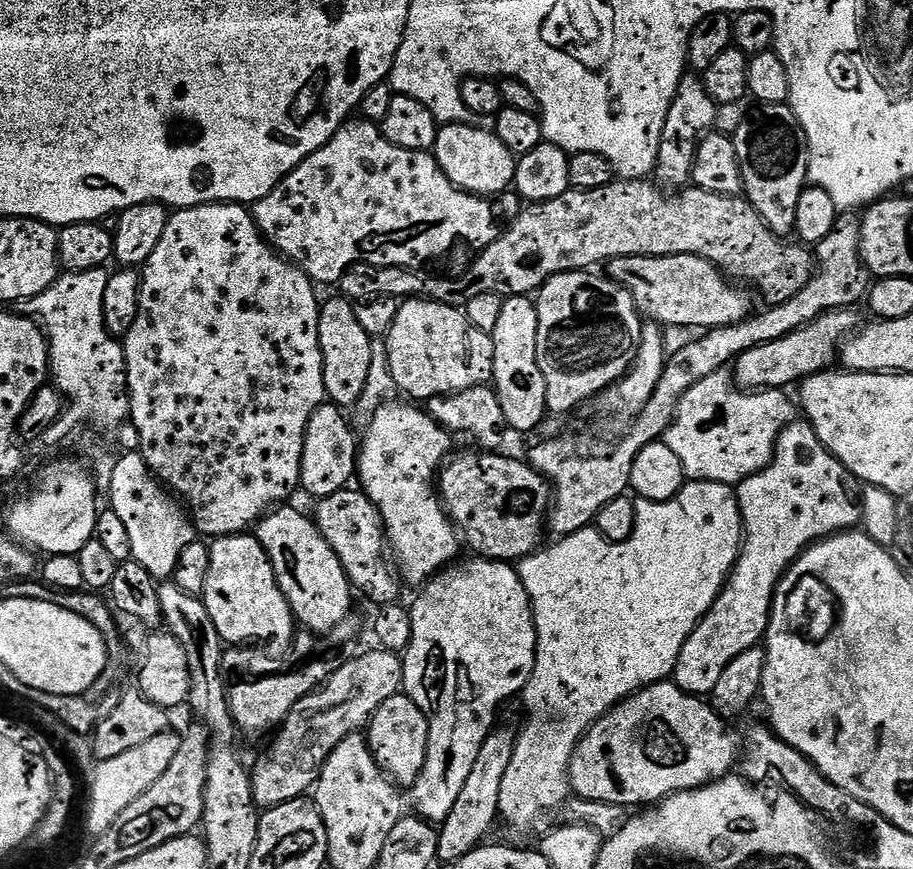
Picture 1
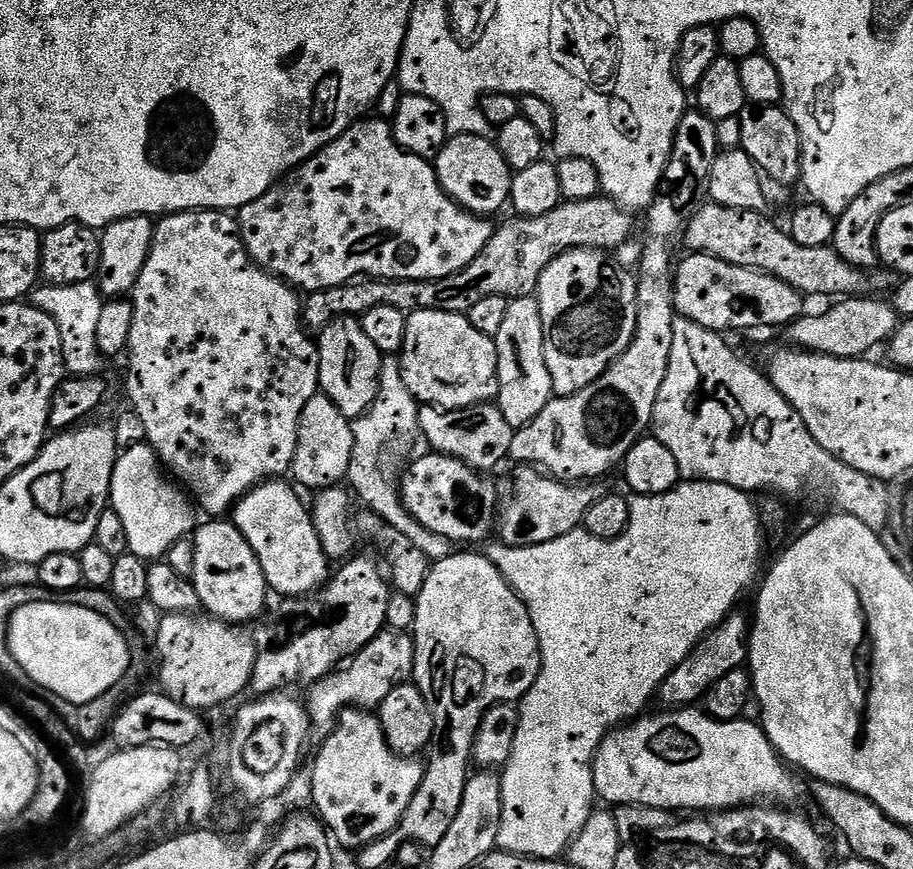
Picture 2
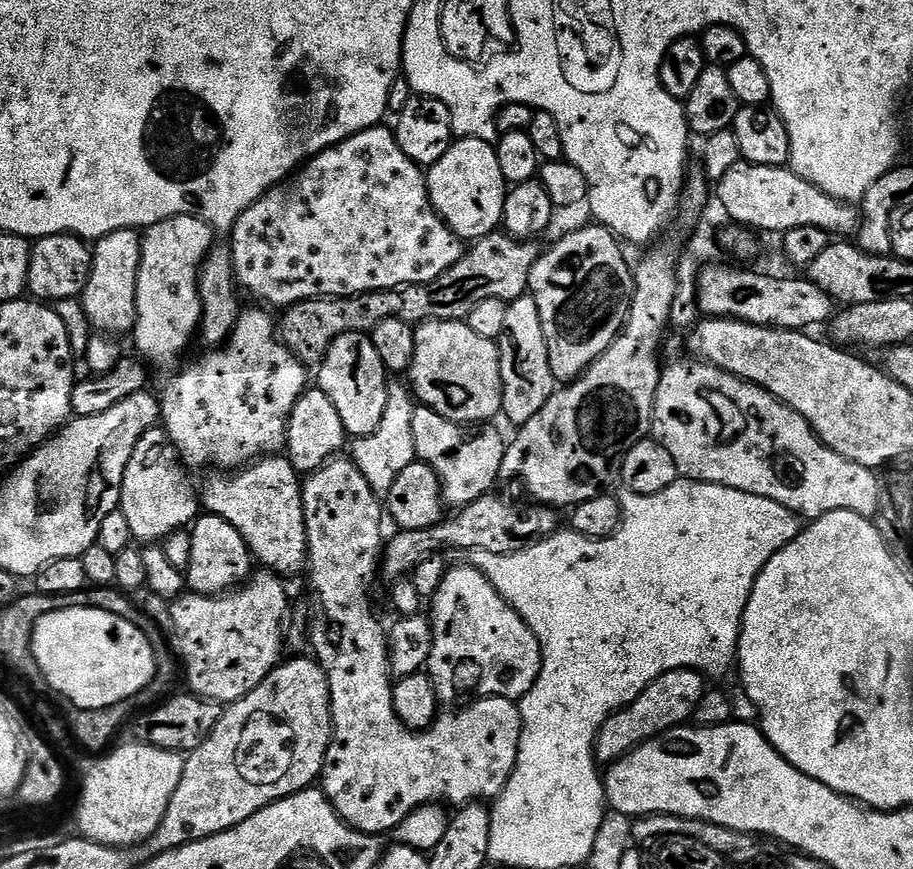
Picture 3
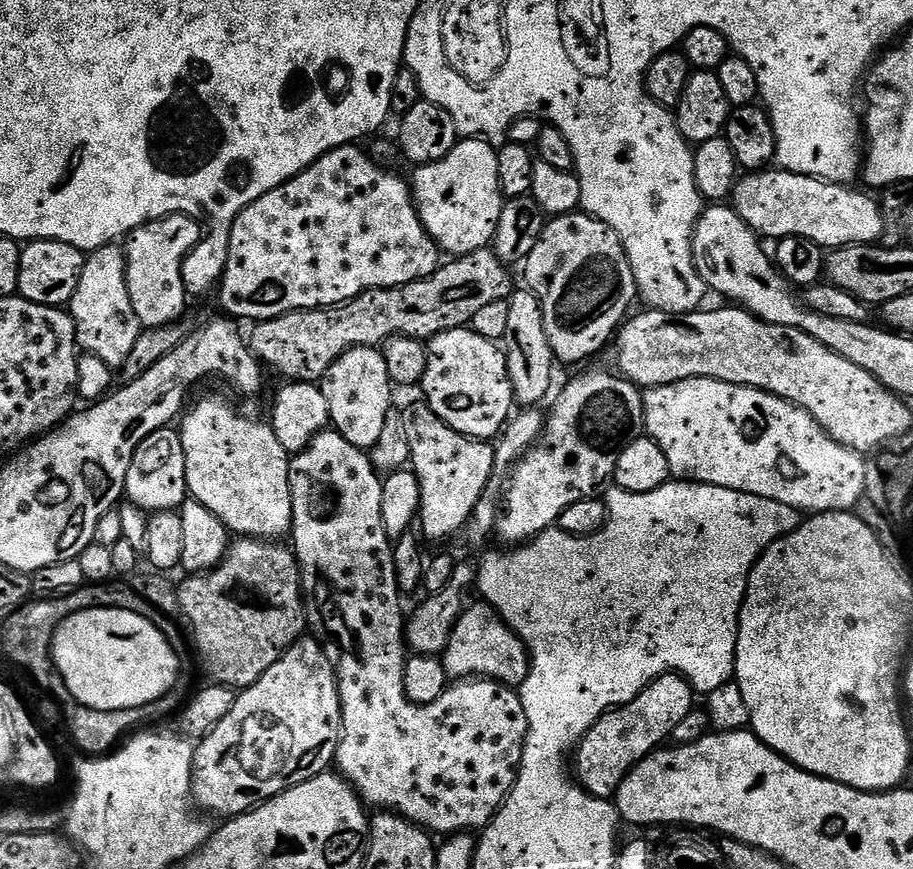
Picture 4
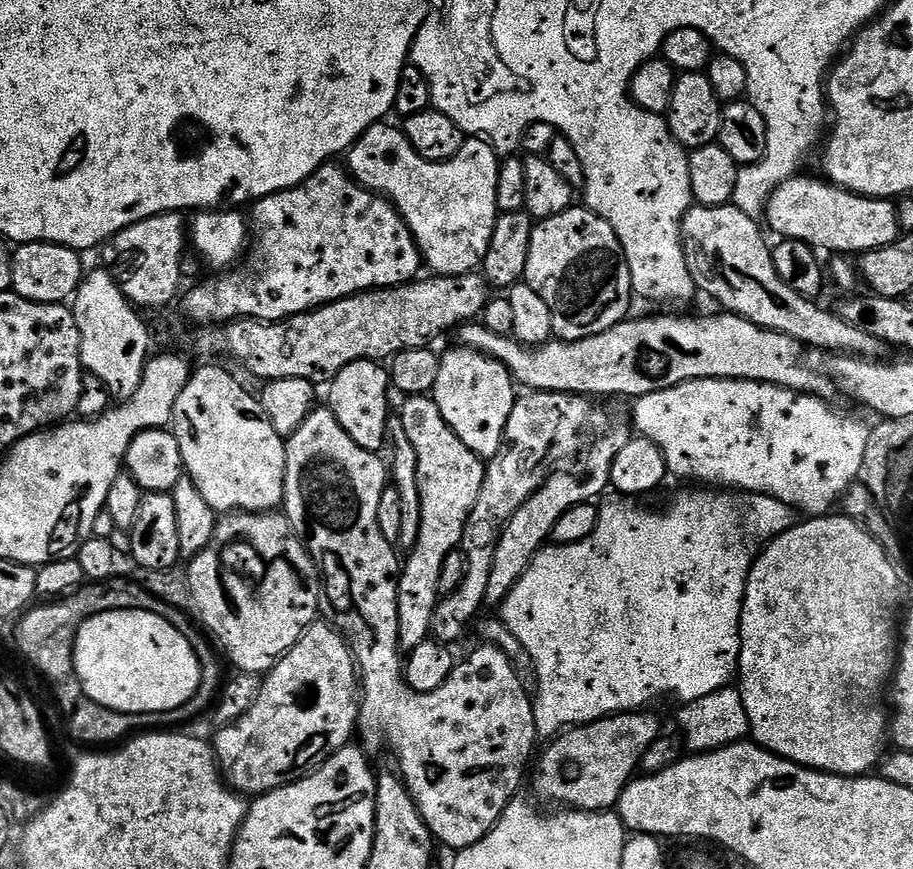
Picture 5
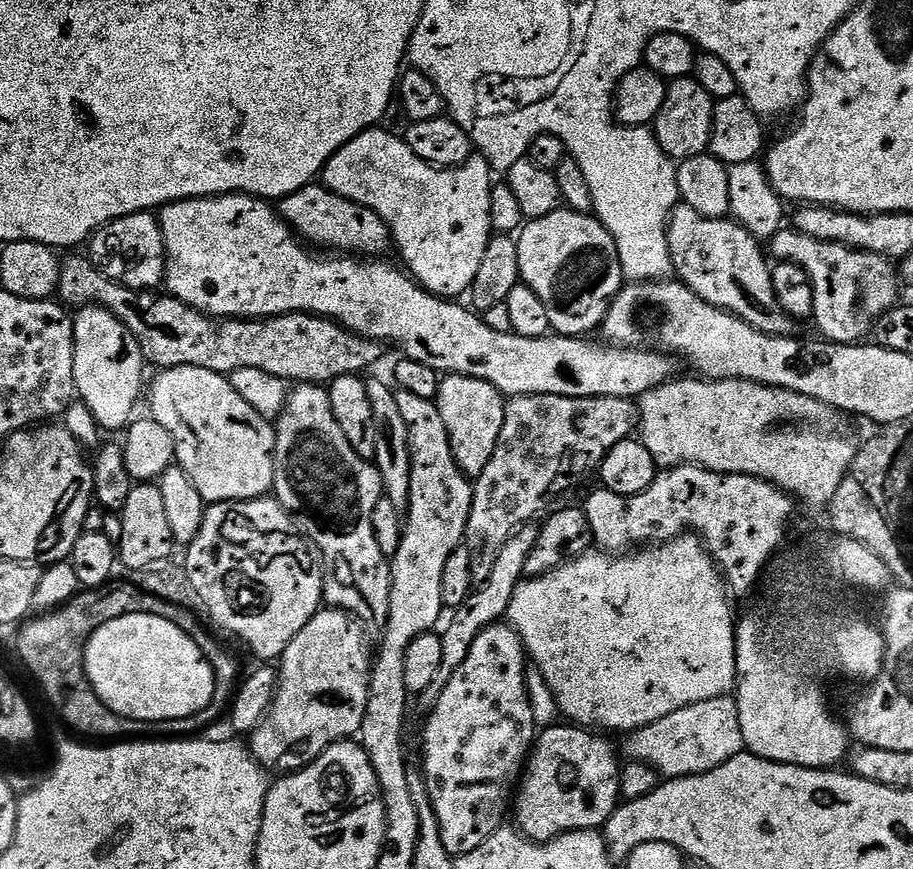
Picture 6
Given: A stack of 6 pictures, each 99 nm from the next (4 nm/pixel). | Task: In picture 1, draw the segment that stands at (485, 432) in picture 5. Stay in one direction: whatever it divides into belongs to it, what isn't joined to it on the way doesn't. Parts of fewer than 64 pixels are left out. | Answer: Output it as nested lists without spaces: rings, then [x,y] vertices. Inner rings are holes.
[[[408,298],[403,301],[398,310],[398,318],[394,318],[394,326],[390,326],[387,337],[388,356],[390,374],[393,375],[393,381],[400,392],[404,391],[405,397],[411,398],[416,402],[426,402],[435,396],[445,396],[451,392],[461,392],[462,390],[470,390],[479,384],[488,384],[492,380],[492,371],[494,370],[494,342],[491,335],[482,330],[478,330],[478,326],[470,326],[470,322],[464,316],[463,311],[458,308],[452,308],[448,304],[439,304],[427,298]]]

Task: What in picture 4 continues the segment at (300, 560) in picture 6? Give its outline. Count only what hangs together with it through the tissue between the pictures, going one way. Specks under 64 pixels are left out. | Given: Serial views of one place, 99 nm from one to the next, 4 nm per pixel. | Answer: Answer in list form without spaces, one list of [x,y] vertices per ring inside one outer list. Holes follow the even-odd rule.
[[[236,538],[229,543],[228,553],[222,558],[222,562],[216,567],[211,568],[209,572],[189,575],[188,580],[179,581],[176,593],[178,594],[178,602],[180,603],[180,616],[188,619],[188,624],[192,627],[192,640],[196,643],[196,648],[200,651],[200,656],[204,659],[204,664],[208,667],[211,678],[217,684],[223,684],[224,687],[233,690],[243,690],[249,688],[254,682],[258,682],[258,678],[262,678],[262,674],[266,674],[266,670],[270,670],[270,666],[274,666],[274,662],[278,662],[281,656],[301,639],[306,632],[306,601],[304,599],[304,586],[300,574],[300,563],[296,561],[296,553],[291,547],[285,546],[280,542],[269,542],[267,540],[258,540],[255,538]]]

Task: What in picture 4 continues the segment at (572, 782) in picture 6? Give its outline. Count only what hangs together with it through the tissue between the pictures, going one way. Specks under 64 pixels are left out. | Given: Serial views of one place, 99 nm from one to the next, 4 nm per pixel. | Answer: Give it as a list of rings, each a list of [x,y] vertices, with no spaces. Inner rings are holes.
[[[677,672],[660,676],[638,698],[622,708],[610,708],[602,718],[581,738],[574,753],[575,779],[592,796],[615,797],[628,771],[657,751],[671,737],[672,731],[682,723],[694,707],[694,689]]]

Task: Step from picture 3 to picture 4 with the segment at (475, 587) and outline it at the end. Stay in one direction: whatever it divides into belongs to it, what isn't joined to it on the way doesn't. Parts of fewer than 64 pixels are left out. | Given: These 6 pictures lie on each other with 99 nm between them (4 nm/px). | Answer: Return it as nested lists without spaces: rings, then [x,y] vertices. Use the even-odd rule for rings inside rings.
[[[483,602],[465,607],[456,619],[450,642],[442,653],[444,668],[452,678],[483,678],[500,684],[519,686],[528,677],[530,657],[519,636]]]

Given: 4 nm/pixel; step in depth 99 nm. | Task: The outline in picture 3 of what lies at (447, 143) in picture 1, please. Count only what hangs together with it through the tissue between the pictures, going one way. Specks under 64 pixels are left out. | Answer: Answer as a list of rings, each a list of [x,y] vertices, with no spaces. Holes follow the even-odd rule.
[[[457,139],[452,148],[427,169],[426,175],[428,197],[434,210],[461,240],[475,242],[501,227],[508,188],[502,178],[502,169],[498,167],[496,149],[489,141]]]

